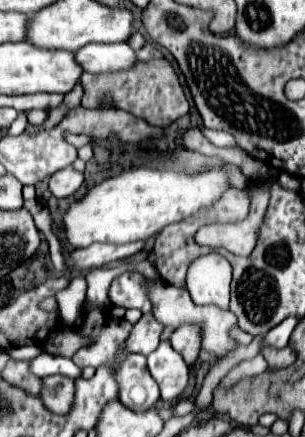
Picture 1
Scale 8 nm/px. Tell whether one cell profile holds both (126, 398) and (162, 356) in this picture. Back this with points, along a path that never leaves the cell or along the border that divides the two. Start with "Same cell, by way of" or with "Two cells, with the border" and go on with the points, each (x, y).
Two cells, with the border (146, 354), (148, 370), (150, 371), (152, 378), (156, 380), (156, 382), (158, 383), (161, 392), (161, 402)

